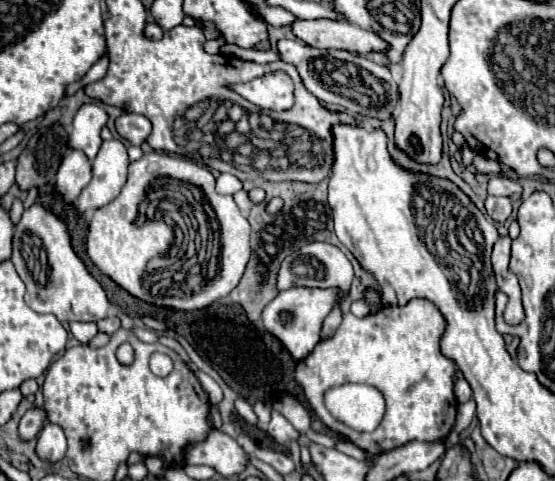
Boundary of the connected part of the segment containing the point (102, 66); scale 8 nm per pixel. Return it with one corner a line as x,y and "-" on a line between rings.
106,55
102,56
88,71
88,74
81,79
81,81
77,81
75,83
70,84
66,88
65,96
73,95
77,90
84,88
86,85
90,84
90,82
96,82
96,80
100,80
102,76
104,76
104,72
107,72
109,65
109,58

